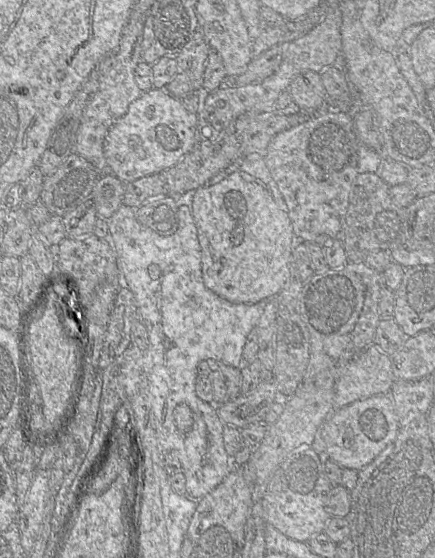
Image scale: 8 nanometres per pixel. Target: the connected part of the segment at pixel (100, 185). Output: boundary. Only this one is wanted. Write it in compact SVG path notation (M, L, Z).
M110 173L98 179L90 194L95 203L97 218L108 220L118 210L124 198L126 184Z

